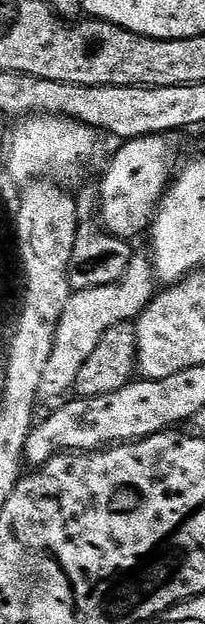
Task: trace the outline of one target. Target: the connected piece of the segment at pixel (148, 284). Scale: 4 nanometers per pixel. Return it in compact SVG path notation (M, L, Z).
M144 255L131 256L130 265L116 282L91 289L75 289L60 315L54 336L52 354L44 367L39 394L43 397L58 397L73 390L77 372L100 343L101 336L109 328L122 322L133 322L156 296L156 276L151 258Z

